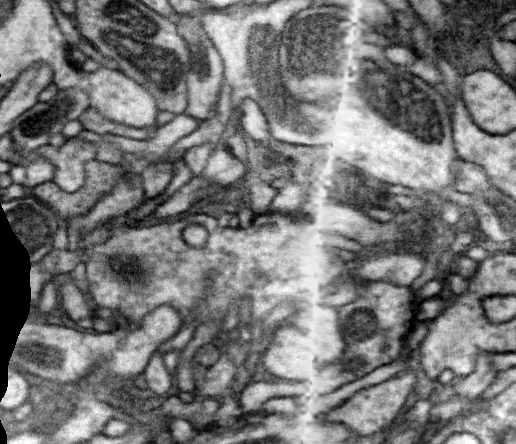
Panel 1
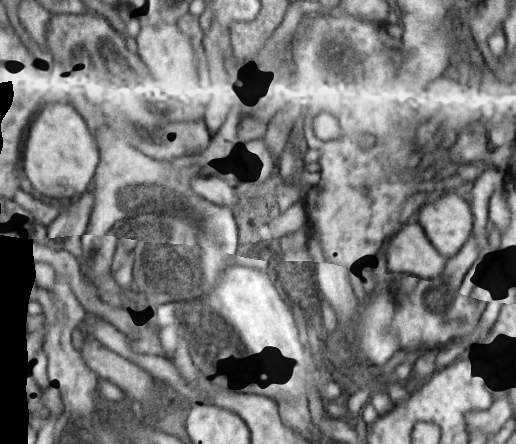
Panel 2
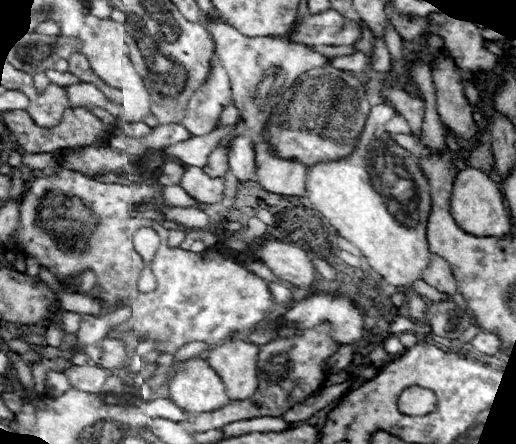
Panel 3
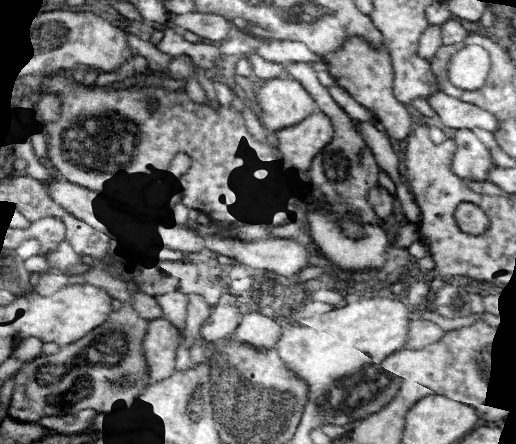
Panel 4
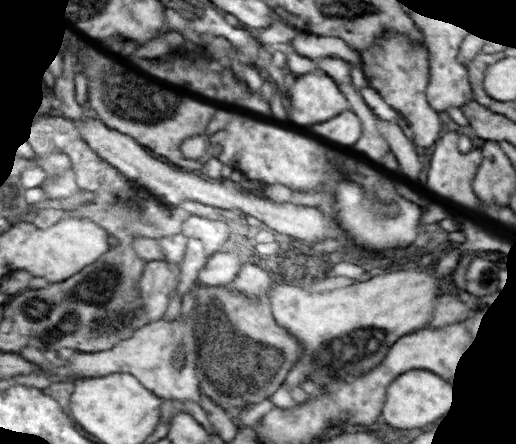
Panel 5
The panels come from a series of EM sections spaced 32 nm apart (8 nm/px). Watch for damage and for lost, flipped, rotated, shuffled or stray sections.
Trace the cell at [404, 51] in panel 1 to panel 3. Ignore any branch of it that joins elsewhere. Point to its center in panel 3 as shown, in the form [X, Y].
[398, 125]

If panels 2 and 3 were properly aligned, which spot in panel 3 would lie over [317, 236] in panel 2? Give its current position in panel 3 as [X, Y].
[251, 267]

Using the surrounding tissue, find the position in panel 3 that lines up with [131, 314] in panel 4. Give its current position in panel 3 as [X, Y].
[165, 121]

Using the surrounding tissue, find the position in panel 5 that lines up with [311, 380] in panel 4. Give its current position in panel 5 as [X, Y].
[299, 339]

